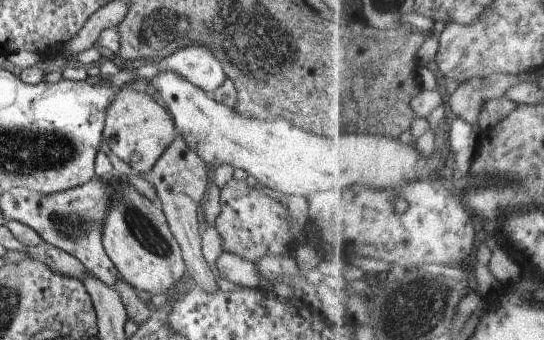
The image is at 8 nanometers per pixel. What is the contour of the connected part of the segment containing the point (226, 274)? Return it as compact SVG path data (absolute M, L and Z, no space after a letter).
M223 252L217 255L215 264L219 275L230 282L239 284L242 288L256 289L257 276L259 275L255 266L246 259L237 257L235 254Z

